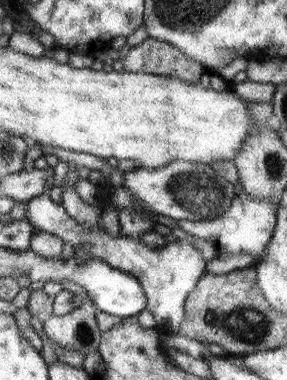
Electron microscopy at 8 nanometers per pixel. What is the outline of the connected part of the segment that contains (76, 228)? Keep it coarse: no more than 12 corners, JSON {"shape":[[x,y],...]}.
{"shape":[[49,198],[26,220],[133,275],[156,325],[176,334],[206,274],[188,240],[153,249],[88,228]]}

